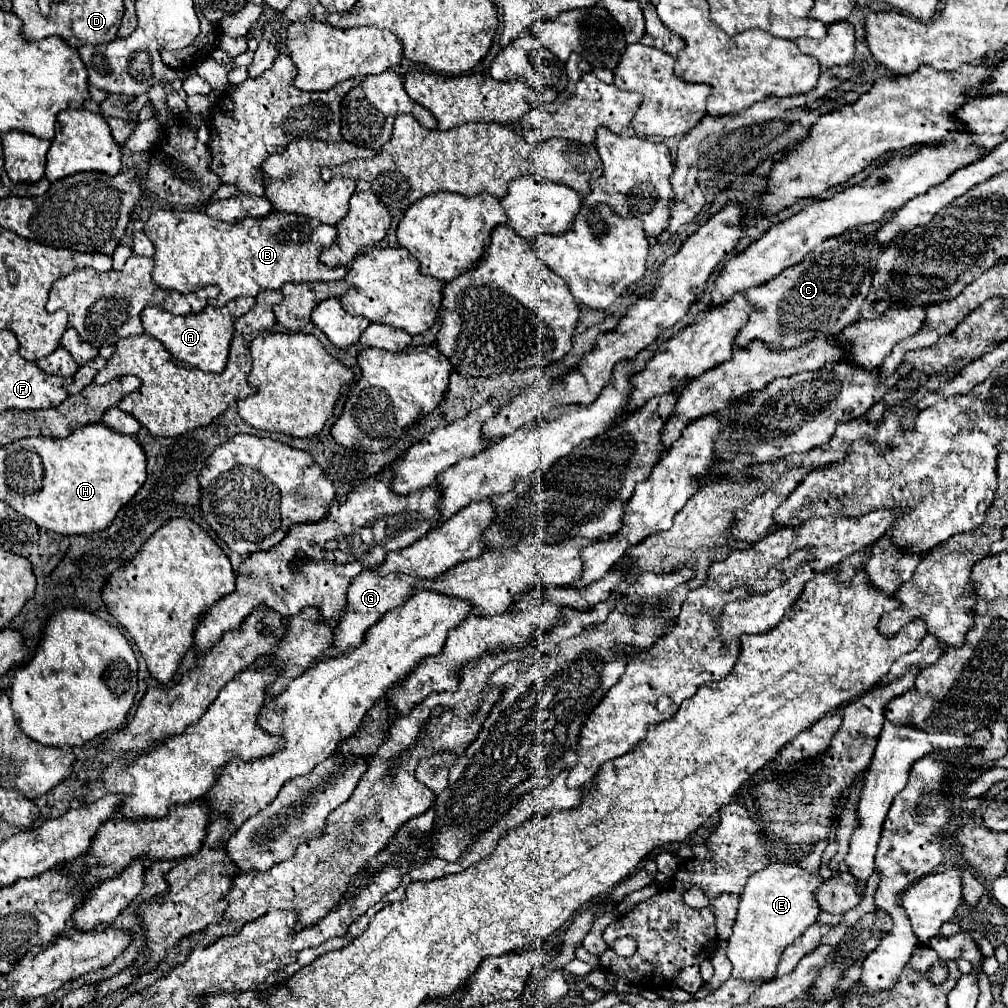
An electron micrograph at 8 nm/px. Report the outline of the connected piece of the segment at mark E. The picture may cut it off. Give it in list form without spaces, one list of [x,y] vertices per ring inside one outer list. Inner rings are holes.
[[[795,862],[769,864],[749,878],[741,894],[737,920],[727,946],[727,958],[733,964],[733,978],[745,982],[769,982],[775,978],[783,950],[793,944],[821,912],[813,896],[821,884],[823,878],[819,874],[809,874]]]

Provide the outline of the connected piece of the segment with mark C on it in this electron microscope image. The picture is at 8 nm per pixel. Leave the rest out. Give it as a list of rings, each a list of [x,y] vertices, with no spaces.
[[[847,232],[821,242],[803,262],[783,270],[775,280],[745,290],[753,306],[747,324],[737,332],[735,346],[747,348],[749,342],[761,340],[769,350],[797,348],[817,336],[833,336],[859,320],[859,308],[871,288],[875,260],[883,248],[873,234]]]

